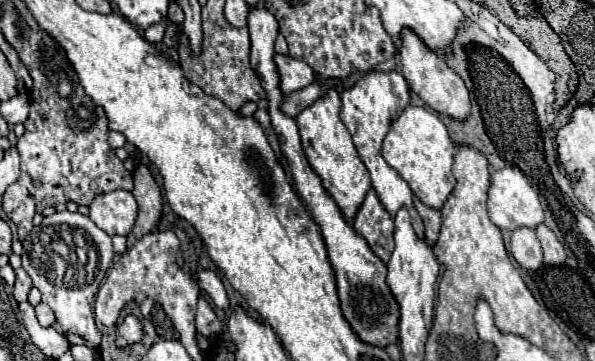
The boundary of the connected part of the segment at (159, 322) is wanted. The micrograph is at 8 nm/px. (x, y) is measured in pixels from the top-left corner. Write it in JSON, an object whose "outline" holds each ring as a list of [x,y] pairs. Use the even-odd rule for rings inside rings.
{"outline":[[[154,305],[154,309],[152,309],[152,323],[154,323],[154,327],[156,327],[160,337],[168,340],[178,338],[170,319],[166,317],[166,313],[164,313],[164,309],[160,305]]]}

